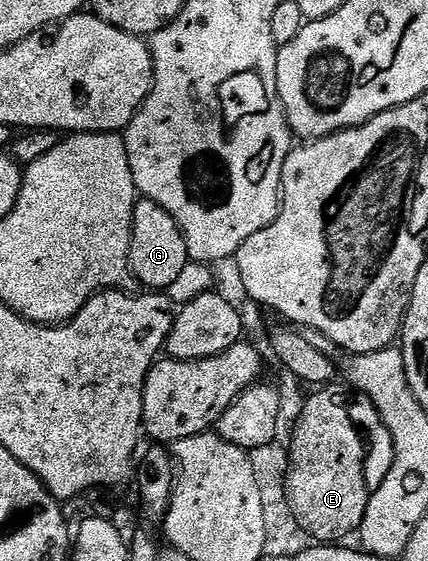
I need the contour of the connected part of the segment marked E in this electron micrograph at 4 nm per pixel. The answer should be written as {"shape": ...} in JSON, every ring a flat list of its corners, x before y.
{"shape":[[320,388,304,402,300,419,292,426,290,460,286,476,286,496,298,524,308,533,309,539,320,544,336,544,347,534,355,535,366,516,370,485,364,475,364,442,348,415,348,410,331,394,331,389]]}

